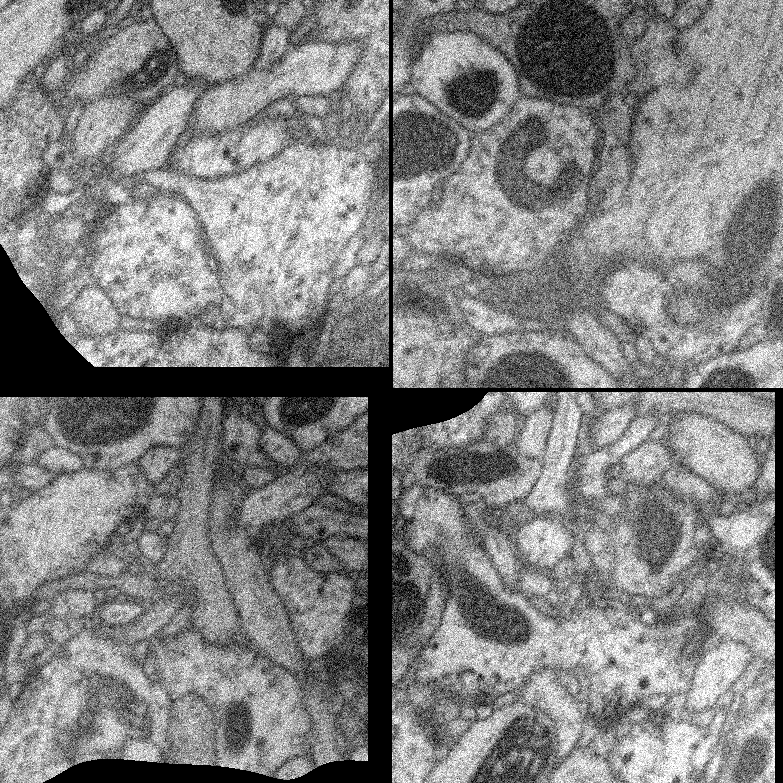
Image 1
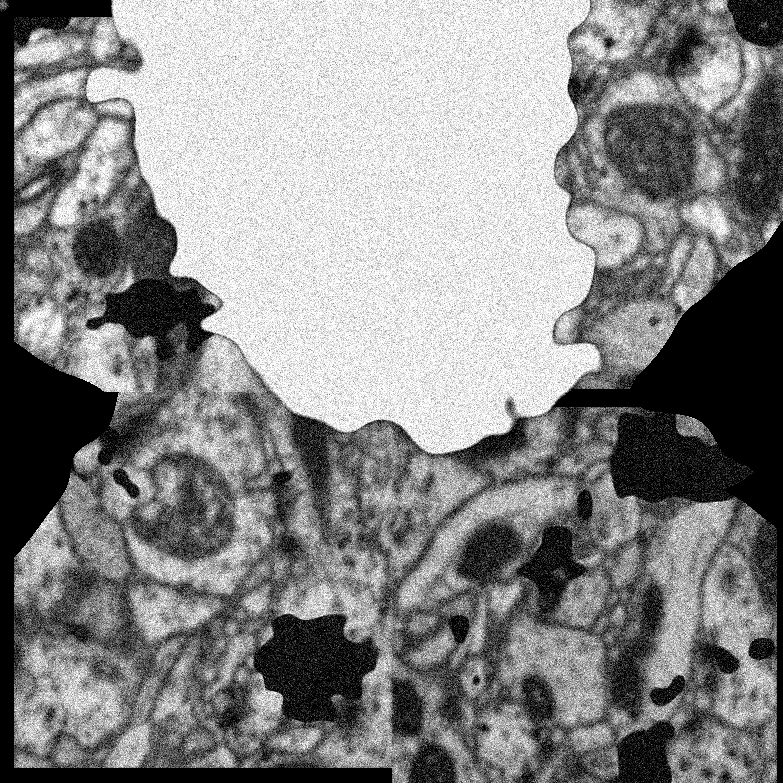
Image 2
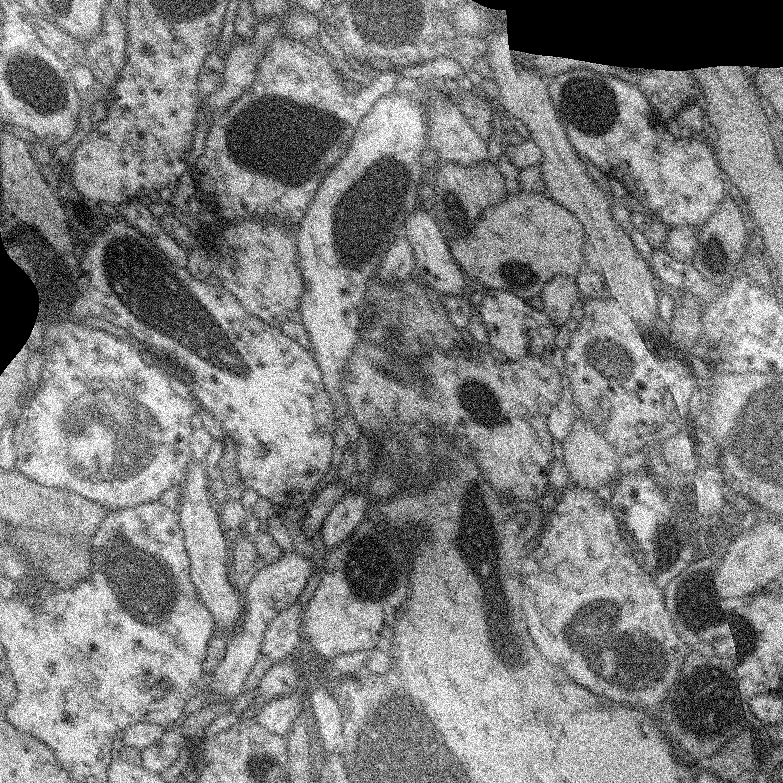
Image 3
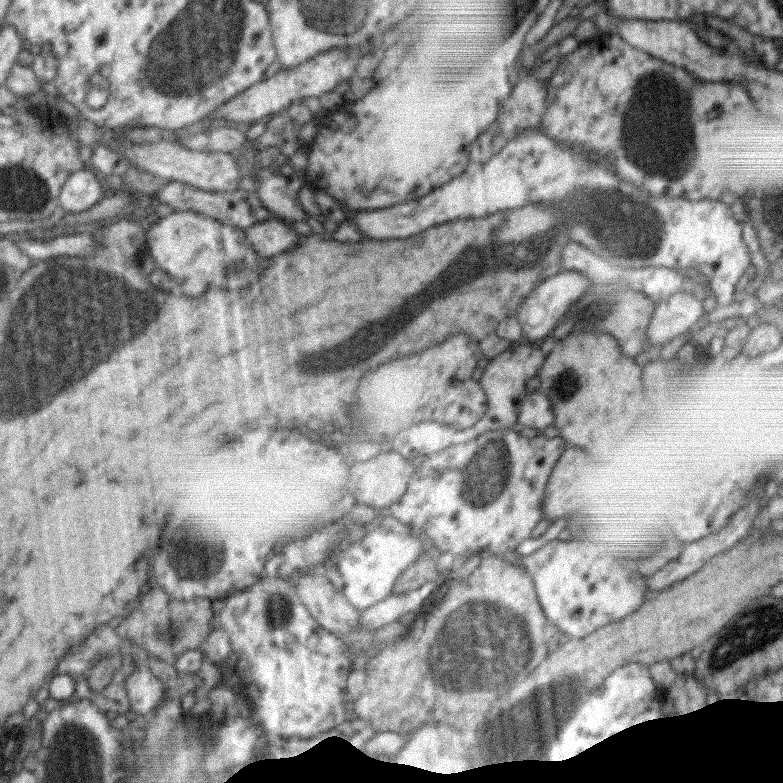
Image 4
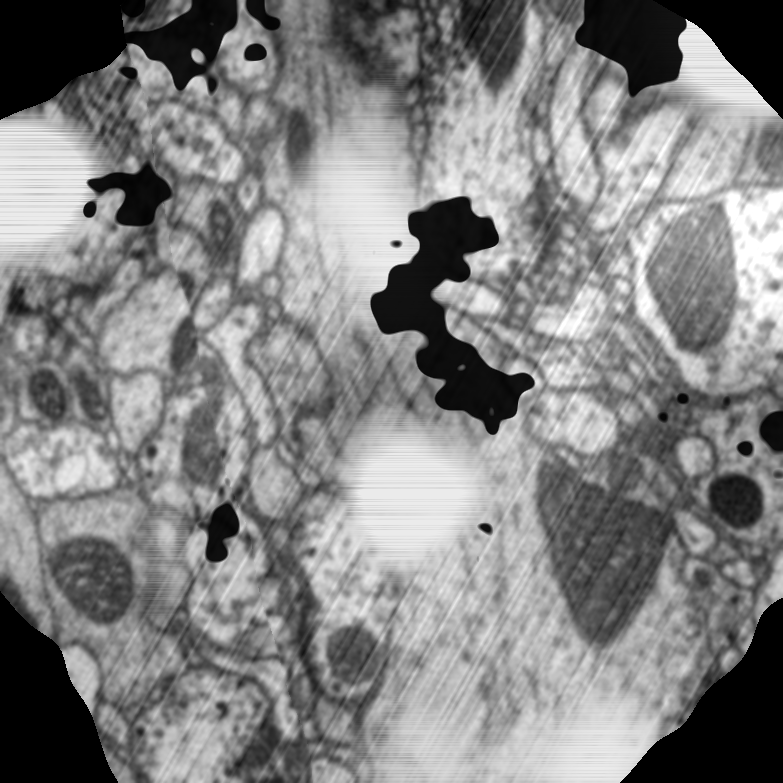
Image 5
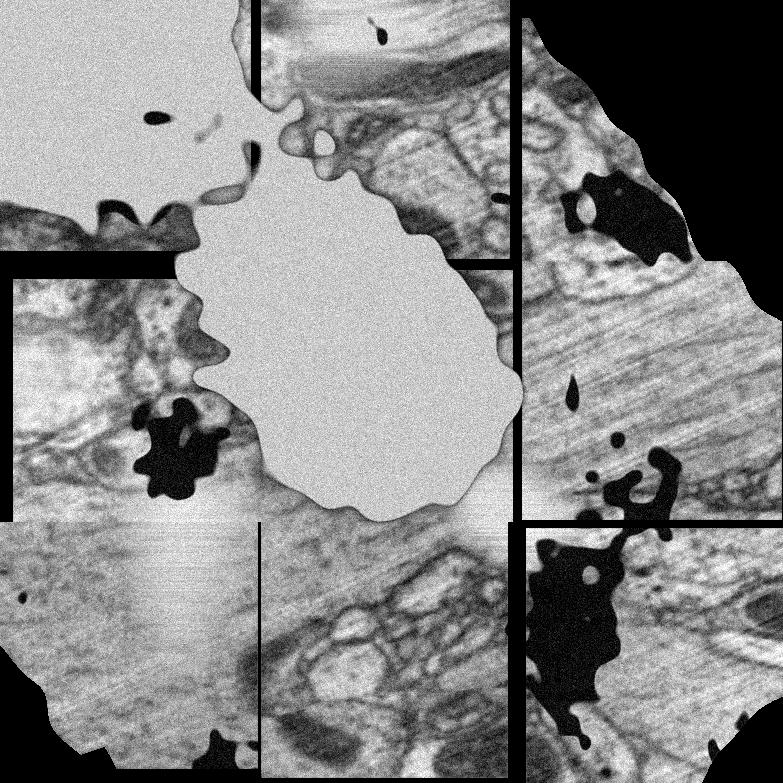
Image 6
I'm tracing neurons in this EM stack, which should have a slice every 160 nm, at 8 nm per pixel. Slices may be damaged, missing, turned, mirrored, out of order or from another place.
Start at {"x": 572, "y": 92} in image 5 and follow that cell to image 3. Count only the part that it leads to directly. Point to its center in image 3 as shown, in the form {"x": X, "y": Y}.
{"x": 204, "y": 542}

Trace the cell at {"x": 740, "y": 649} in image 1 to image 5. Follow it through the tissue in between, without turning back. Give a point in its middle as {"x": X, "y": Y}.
{"x": 276, "y": 491}

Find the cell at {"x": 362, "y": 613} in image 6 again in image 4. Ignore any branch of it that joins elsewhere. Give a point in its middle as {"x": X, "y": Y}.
{"x": 271, "y": 236}

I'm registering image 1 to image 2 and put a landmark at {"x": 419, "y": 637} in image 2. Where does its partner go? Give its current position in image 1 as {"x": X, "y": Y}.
{"x": 303, "y": 84}

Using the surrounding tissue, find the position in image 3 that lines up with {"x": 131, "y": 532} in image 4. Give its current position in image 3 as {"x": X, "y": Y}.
{"x": 613, "y": 725}

